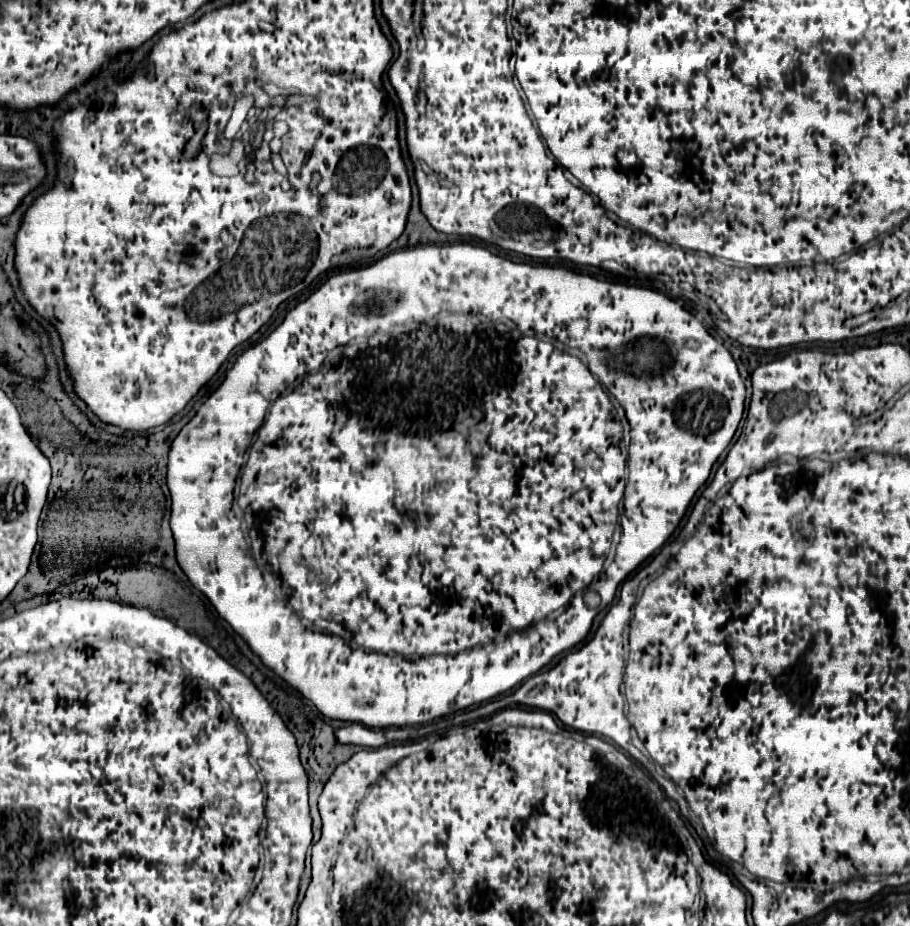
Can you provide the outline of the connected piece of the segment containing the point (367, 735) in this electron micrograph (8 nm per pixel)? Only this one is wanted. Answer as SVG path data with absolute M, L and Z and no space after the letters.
M360 724L344 726L344 728L336 730L334 736L340 744L356 744L356 746L366 746L366 748L380 748L380 746L386 744L382 730L364 728Z

